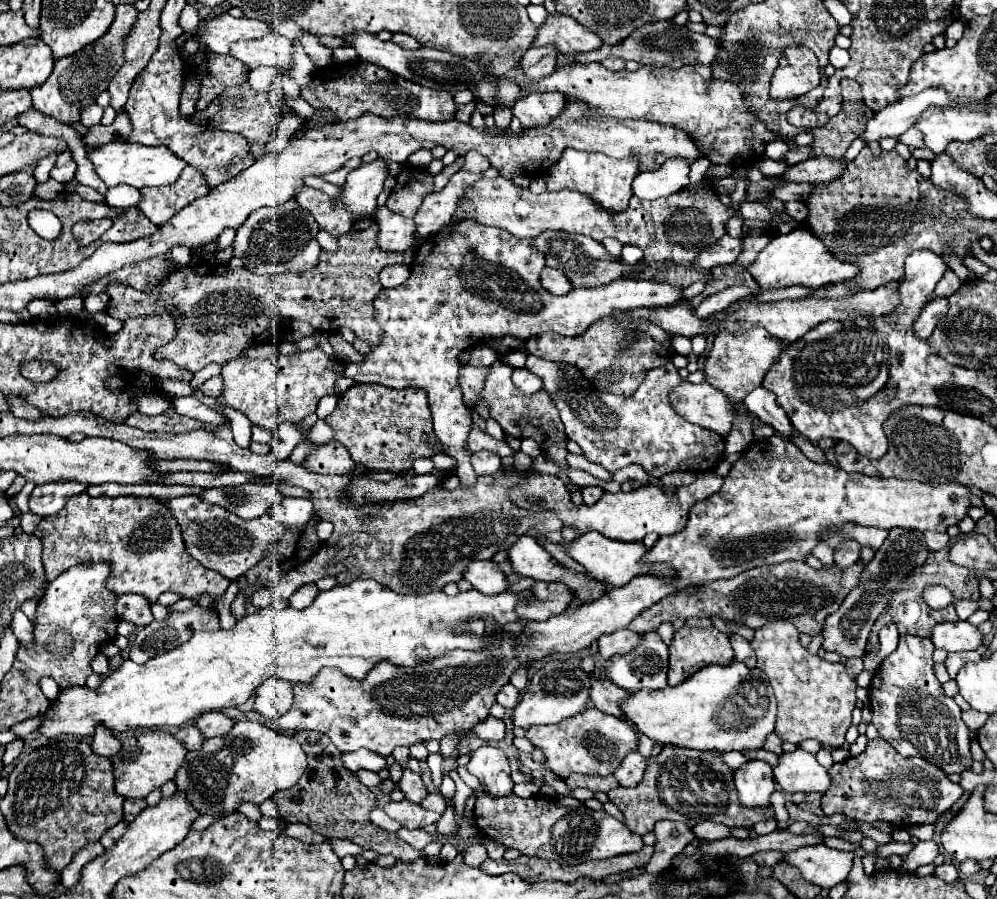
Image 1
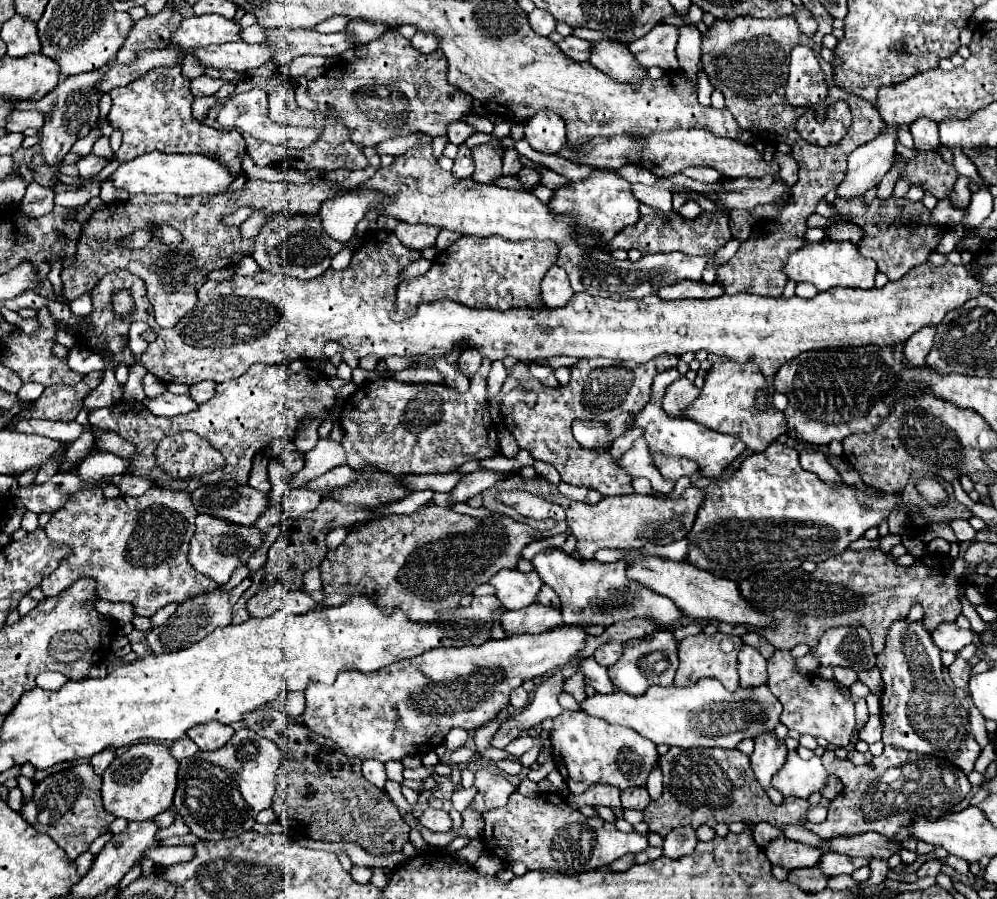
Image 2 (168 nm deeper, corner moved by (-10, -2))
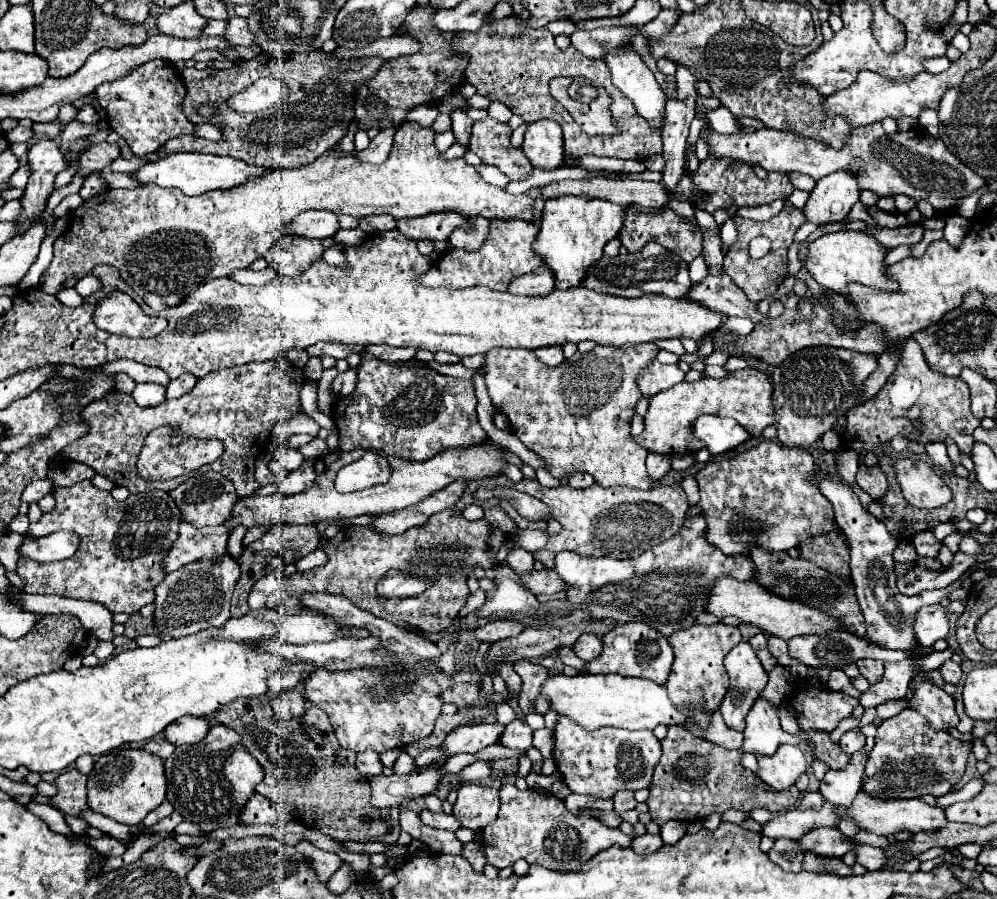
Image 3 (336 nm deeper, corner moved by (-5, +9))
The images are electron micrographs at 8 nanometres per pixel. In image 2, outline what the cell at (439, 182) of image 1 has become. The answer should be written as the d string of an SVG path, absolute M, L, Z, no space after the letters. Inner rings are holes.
M461 144L459 146L459 152L457 152L457 158L455 158L455 166L453 166L453 176L457 178L469 178L473 174L473 156L471 156L471 150L467 148L467 144Z

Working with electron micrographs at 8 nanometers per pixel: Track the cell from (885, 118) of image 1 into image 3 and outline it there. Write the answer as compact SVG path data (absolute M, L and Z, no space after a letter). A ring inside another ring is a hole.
M858 159L854 163L854 167L834 171L830 175L822 177L816 183L814 191L810 193L808 203L804 205L806 219L814 221L818 225L826 225L826 223L844 219L860 197L856 171L860 171L862 167L864 167L864 163Z

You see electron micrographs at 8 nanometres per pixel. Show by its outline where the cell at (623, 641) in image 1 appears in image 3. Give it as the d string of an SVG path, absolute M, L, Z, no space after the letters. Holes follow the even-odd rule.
M582 635L576 643L574 643L574 651L578 653L580 659L584 661L592 661L596 657L600 657L602 653L602 639L598 635Z

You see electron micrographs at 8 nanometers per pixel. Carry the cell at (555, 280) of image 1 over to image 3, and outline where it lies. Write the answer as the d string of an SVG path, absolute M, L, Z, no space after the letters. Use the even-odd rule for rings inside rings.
M540 265L534 273L526 273L510 283L510 293L516 295L550 295L556 289L556 277L548 265Z

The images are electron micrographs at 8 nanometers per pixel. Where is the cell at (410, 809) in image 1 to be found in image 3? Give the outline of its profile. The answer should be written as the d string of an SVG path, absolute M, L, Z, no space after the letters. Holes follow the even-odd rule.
M424 809L424 811L420 813L420 819L422 819L422 823L426 823L426 825L430 825L430 827L438 827L438 829L456 831L456 829L460 827L460 823L456 821L456 817L454 817L452 813L444 813L444 811L434 813L434 811L430 811L430 809Z

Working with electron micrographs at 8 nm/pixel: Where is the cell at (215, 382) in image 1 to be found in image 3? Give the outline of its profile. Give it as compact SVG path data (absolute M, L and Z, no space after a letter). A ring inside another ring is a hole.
M184 373L184 375L176 377L176 379L172 379L172 381L168 383L168 387L166 387L166 399L178 399L178 397L186 395L188 391L194 389L196 381L198 381L198 379L196 379L192 373Z

